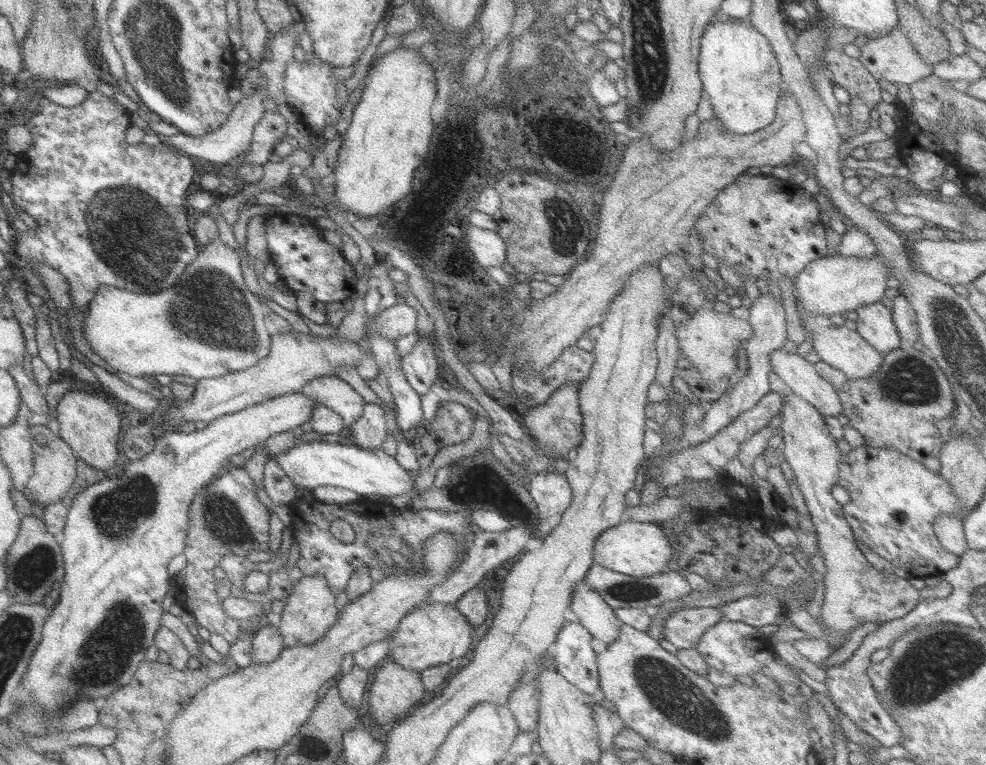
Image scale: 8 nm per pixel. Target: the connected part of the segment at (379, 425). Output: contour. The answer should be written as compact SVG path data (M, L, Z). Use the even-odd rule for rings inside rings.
M364 404L362 414L348 426L355 446L375 450L380 449L386 437L383 408L377 404Z

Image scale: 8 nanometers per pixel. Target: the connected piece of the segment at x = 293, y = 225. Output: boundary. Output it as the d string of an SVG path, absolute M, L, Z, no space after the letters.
M277 212L264 219L266 248L280 281L293 293L309 293L317 302L341 303L354 297L356 278L336 247L323 240L320 228L307 217Z

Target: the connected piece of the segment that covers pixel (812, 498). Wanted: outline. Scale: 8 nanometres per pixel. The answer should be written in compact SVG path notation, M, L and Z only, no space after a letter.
M792 393L783 397L777 416L783 436L779 449L793 472L792 480L816 532L816 545L825 566L823 603L818 620L826 641L831 648L837 649L848 640L850 628L865 622L884 623L905 616L920 600L919 593L907 579L892 572L875 570L859 552L850 526L842 517L842 506L831 495L831 488L838 479L838 462L842 454L836 439L827 431L823 416Z

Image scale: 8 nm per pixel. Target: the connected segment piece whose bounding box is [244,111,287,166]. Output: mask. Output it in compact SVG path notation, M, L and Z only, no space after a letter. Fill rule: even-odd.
M265 111L253 127L253 134L247 154L246 164L262 166L272 153L274 146L285 139L286 120L277 112Z

